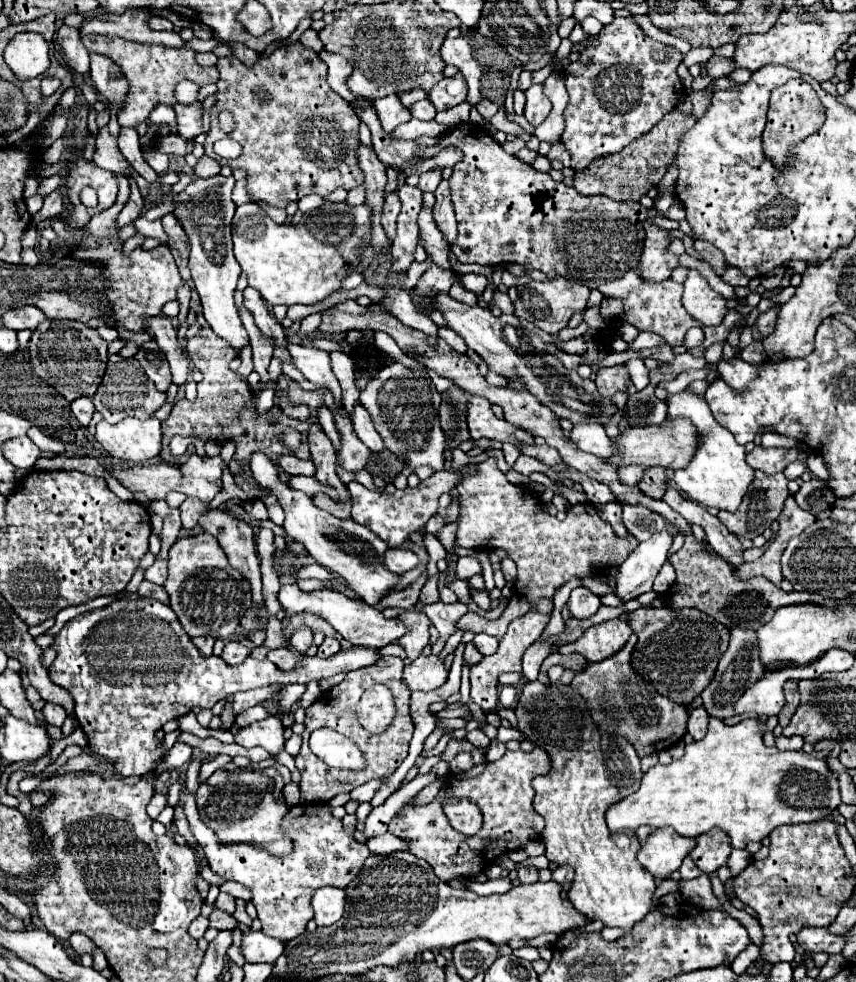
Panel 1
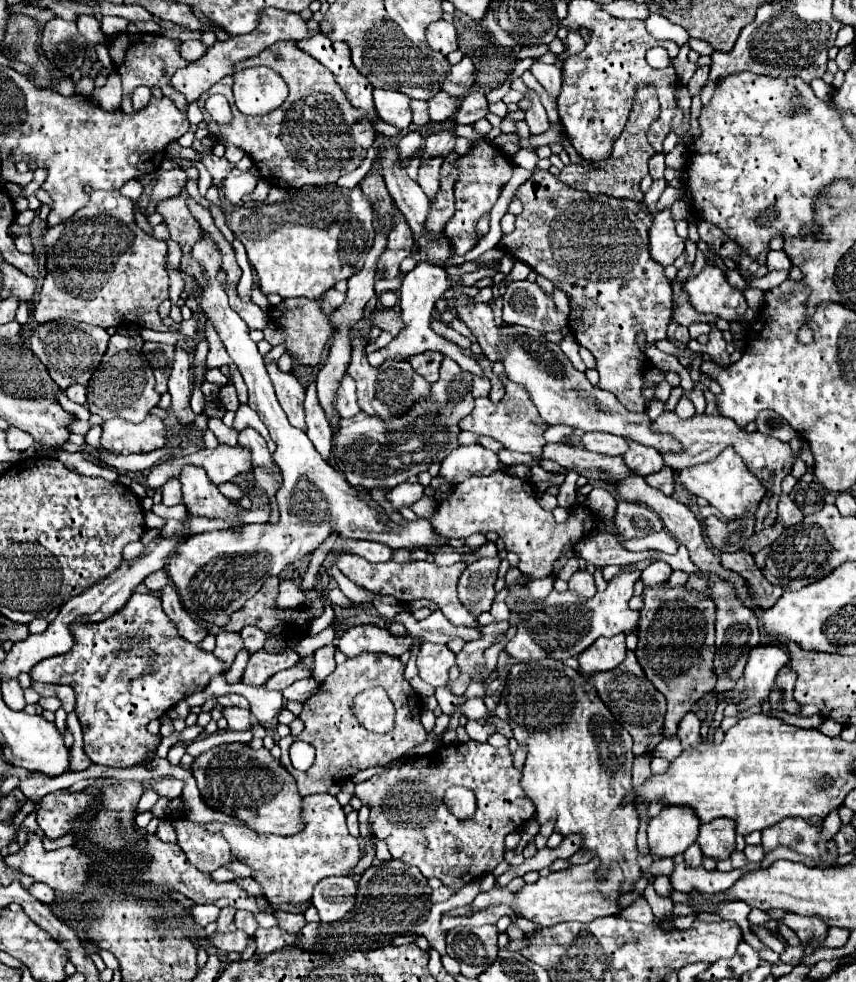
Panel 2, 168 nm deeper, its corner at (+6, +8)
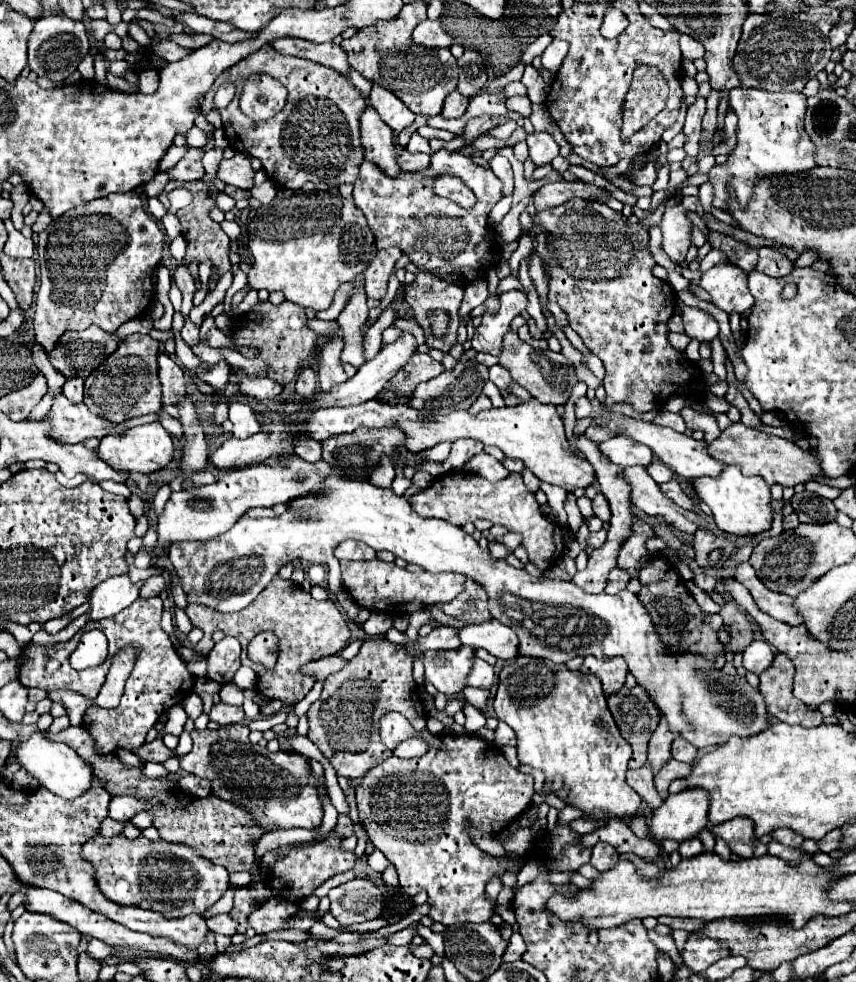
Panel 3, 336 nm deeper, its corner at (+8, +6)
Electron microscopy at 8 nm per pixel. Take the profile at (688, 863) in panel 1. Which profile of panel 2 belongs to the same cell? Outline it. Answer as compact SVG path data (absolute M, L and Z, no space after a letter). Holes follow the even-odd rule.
M693 843L691 847L687 847L687 851L683 853L683 857L685 857L685 865L689 865L689 867L699 867L701 859L703 859L701 849L697 847L697 843Z

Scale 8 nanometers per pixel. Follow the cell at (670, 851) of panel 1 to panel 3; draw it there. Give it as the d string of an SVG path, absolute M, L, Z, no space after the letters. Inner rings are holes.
M685 789L669 795L659 809L653 811L649 831L655 841L691 839L707 827L709 793L703 789Z

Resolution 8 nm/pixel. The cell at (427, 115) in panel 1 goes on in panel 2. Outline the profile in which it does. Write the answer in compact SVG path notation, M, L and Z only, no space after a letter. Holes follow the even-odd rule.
M443 91L427 101L427 111L433 121L449 119L455 113L455 109L457 109L457 99L451 95L443 95Z

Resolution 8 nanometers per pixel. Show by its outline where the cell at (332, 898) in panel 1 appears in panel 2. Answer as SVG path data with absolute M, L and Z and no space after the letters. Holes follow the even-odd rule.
M325 877L313 891L313 905L321 921L339 921L355 903L357 883L353 877Z

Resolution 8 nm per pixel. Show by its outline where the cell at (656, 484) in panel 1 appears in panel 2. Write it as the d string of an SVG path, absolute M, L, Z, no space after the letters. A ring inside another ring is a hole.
M663 467L661 471L647 475L645 481L647 481L651 487L663 491L665 495L671 495L673 489L675 489L675 477L673 477L673 469L671 469L671 467Z

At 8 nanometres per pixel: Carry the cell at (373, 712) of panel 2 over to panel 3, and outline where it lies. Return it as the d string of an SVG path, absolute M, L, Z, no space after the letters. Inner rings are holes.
M385 713L381 717L381 729L385 743L401 743L409 737L421 737L429 747L419 759L391 757L357 779L357 807L367 835L371 837L373 845L395 865L399 873L399 885L409 895L417 895L423 889L429 893L429 917L433 921L443 925L489 921L495 913L495 907L485 893L485 885L493 875L501 877L503 869L499 867L497 857L491 857L473 845L471 837L467 837L465 821L471 821L473 827L479 827L485 833L501 833L511 821L529 809L531 797L535 793L533 777L521 773L517 767L511 767L499 747L473 733L431 735L427 729L415 731L401 713Z

